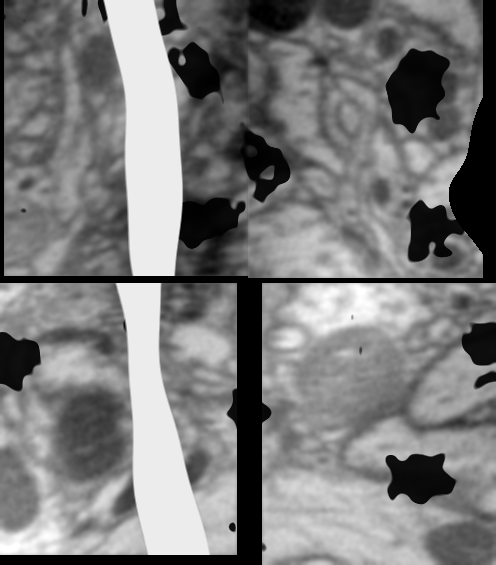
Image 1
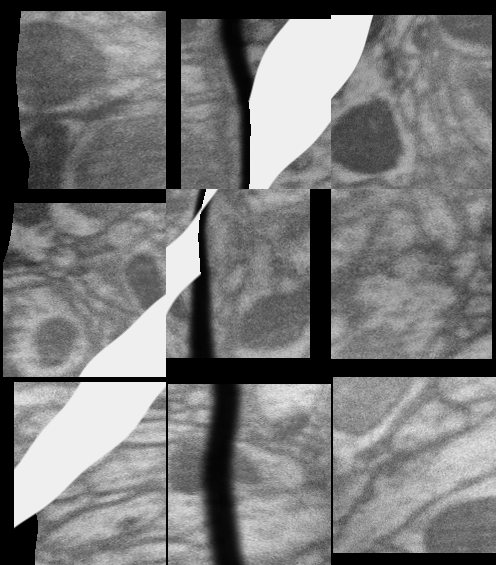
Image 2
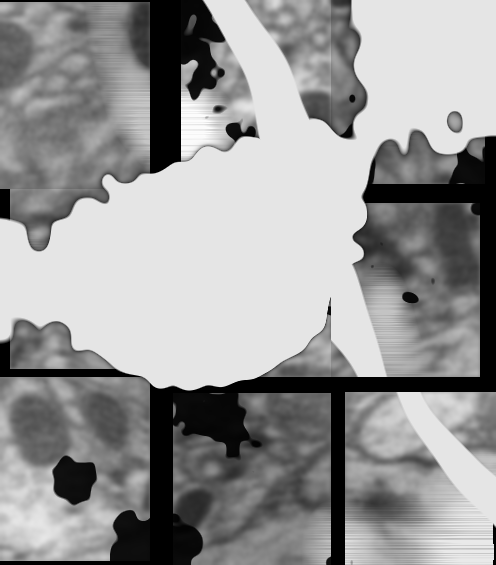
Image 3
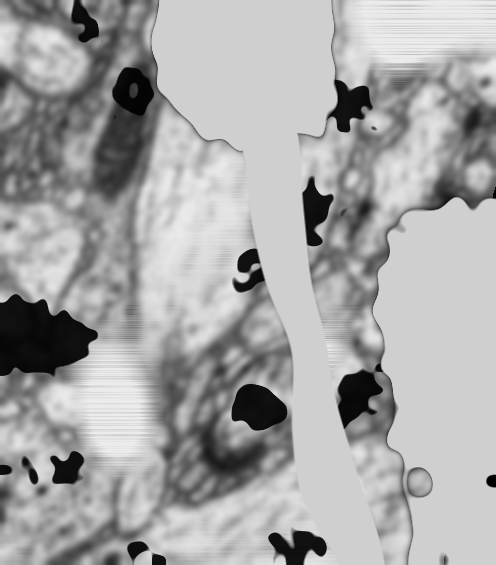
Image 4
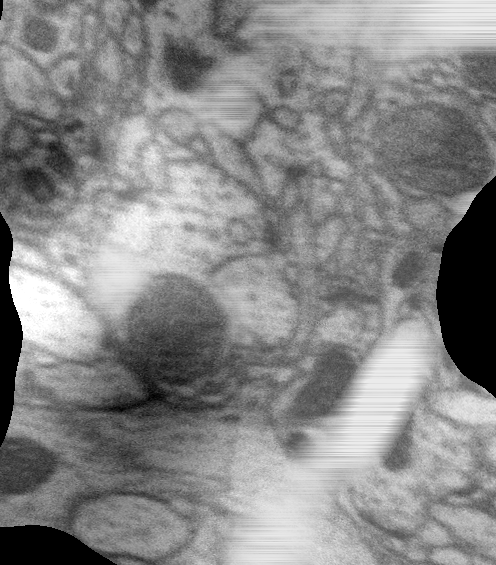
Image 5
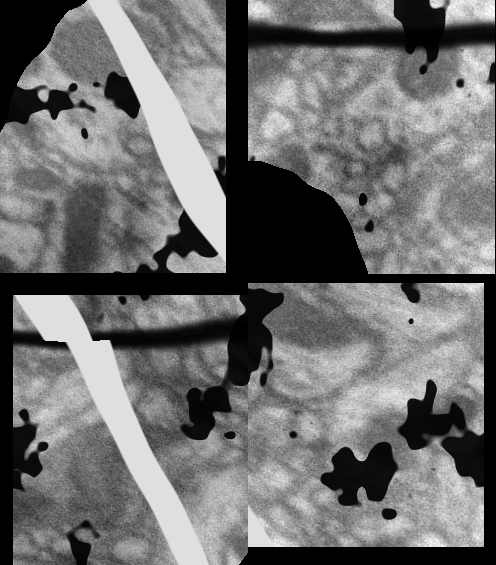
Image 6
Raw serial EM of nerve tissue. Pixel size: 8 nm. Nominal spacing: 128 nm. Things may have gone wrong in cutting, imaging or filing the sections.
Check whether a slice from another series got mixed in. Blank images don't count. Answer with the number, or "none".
4

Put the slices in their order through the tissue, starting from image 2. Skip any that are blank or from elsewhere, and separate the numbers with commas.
2, 5, 1, 3, 6

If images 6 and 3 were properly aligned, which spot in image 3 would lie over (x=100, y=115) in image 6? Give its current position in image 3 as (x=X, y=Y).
(x=456, y=360)

